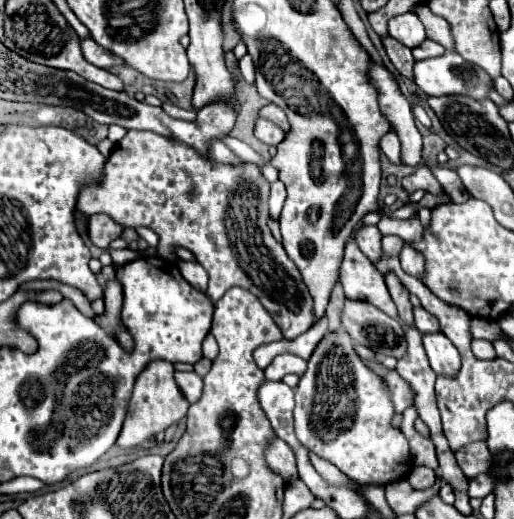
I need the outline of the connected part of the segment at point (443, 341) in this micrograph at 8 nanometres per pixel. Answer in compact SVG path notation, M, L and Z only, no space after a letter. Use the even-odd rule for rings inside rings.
M441 333L435 335L423 335L423 347L427 353L427 359L431 363L431 369L437 375L455 375L461 367L461 359L453 343Z

